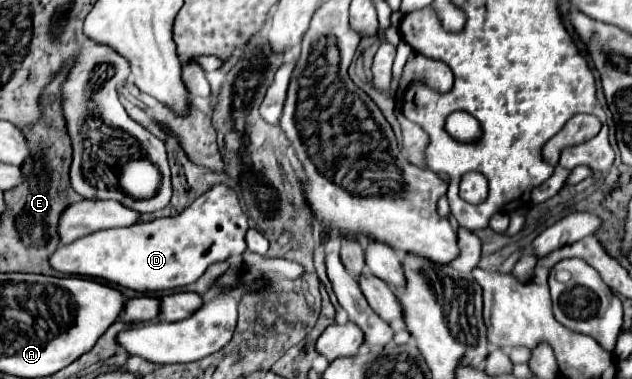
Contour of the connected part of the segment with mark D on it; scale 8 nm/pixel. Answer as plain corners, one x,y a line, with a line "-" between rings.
216,184
178,216
158,218
154,222
138,222
128,228
108,228
86,234
74,240
72,244
56,248
56,254
52,254
48,262
54,270
62,274
100,278
110,284
132,288
136,292
164,292
196,282
206,272
206,268
214,262
228,260
230,256
240,256
246,250
246,242
244,242
246,230
248,230
248,216
240,206
238,194
228,184

